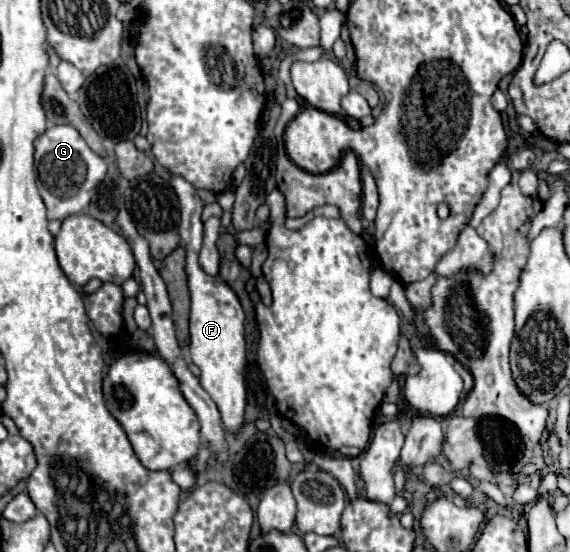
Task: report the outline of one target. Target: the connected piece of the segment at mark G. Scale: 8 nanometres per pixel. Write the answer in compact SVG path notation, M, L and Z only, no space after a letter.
M50 125L40 137L36 137L34 149L38 191L46 203L48 219L66 219L70 215L84 213L92 195L96 193L96 185L106 175L106 161L94 153L80 133L70 125Z

